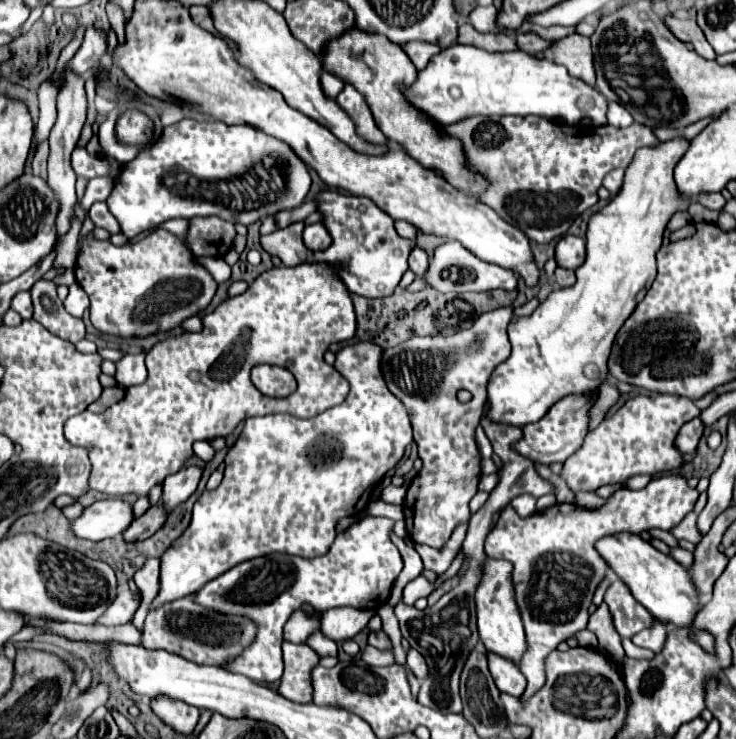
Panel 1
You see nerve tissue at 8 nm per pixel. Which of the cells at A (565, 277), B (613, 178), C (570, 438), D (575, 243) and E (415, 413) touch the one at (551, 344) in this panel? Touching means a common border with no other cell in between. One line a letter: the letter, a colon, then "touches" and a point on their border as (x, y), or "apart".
A: touches (571, 285)
B: touches (622, 183)
C: touches (552, 406)
D: touches (585, 255)
E: touches (497, 365)

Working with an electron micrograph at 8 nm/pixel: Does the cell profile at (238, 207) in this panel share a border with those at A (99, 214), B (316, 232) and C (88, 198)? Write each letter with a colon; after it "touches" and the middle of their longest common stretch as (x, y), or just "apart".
A: touches (113, 215)
B: apart
C: touches (112, 189)

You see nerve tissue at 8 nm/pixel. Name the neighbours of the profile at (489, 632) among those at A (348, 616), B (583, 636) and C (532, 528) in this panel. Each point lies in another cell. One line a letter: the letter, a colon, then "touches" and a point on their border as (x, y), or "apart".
A: apart
B: apart
C: touches (515, 600)

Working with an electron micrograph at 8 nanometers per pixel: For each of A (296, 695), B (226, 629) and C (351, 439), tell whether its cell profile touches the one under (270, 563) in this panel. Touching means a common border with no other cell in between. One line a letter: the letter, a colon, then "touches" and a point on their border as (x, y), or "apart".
A: touches (282, 661)
B: touches (234, 615)
C: touches (266, 554)

